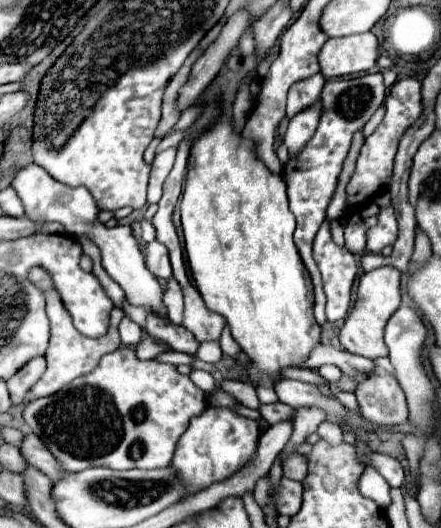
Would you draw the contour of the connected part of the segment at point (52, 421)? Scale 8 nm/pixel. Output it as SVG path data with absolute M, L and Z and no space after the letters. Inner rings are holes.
M120 347L104 355L92 373L86 373L58 393L34 399L26 405L24 423L36 433L64 471L82 471L88 467L108 469L160 469L168 467L180 435L188 429L190 419L206 409L206 393L198 389L190 377L180 375L176 365L158 363L156 359L142 361L134 349Z

